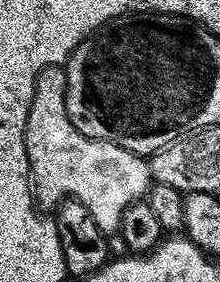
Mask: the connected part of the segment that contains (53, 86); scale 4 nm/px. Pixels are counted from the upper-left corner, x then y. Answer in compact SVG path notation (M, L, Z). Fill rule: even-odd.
M51 67L38 76L30 118L26 121L26 150L30 167L38 177L62 199L73 199L90 212L93 228L99 233L117 234L123 217L152 186L151 162L109 140L97 141L80 131L68 119L66 79L63 70Z

